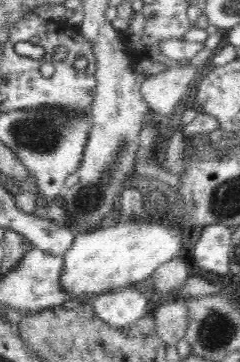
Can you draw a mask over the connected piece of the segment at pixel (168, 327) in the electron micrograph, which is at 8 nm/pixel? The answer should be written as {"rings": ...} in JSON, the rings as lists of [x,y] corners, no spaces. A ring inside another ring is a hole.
{"rings":[[[177,299],[159,305],[153,311],[156,332],[165,346],[177,346],[185,338],[188,325],[188,307],[186,299]]]}

